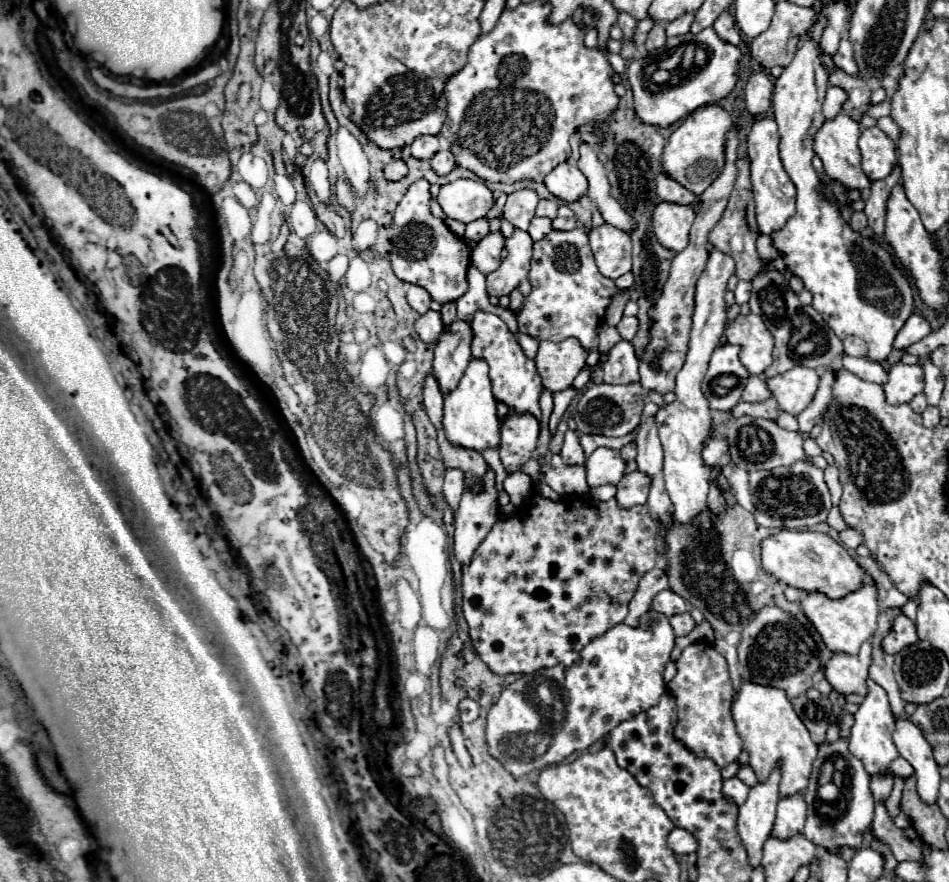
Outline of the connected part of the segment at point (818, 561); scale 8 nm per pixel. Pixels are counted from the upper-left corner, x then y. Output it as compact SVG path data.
M788 531L766 537L762 541L762 567L766 573L806 593L824 593L830 599L842 599L864 585L864 569L850 557L844 545L816 531Z

